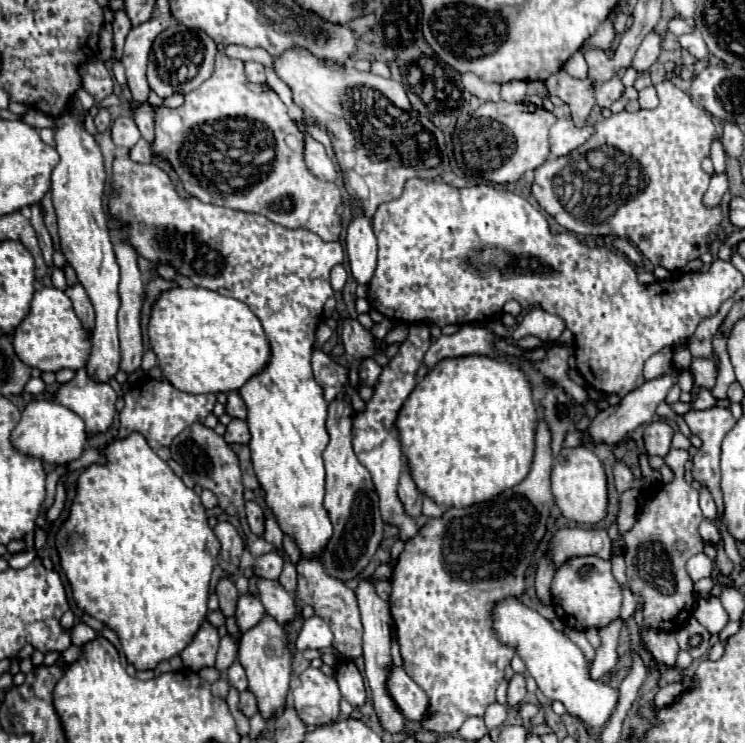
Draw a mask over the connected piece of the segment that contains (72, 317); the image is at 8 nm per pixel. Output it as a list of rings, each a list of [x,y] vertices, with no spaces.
[[[42,287],[34,293],[28,315],[14,331],[12,345],[20,361],[30,367],[38,367],[40,371],[60,371],[64,367],[78,371],[90,357],[86,329],[80,325],[70,297],[56,287]]]

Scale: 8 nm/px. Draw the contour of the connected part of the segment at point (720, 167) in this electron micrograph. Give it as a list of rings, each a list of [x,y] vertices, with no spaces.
[[[716,141],[716,145],[718,145],[718,155],[710,155],[710,159],[712,159],[715,173],[720,174],[725,171],[726,157],[724,157],[724,149],[722,149],[720,141]]]

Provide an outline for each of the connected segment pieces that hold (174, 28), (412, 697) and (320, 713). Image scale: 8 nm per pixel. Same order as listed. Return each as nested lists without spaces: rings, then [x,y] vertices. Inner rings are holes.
[[[170,23],[154,41],[150,59],[148,59],[148,83],[150,89],[166,99],[172,93],[190,93],[196,87],[200,87],[202,81],[206,81],[214,71],[214,55],[216,55],[216,43],[200,29],[188,29],[180,23]]]
[[[392,665],[386,679],[386,689],[400,713],[410,721],[422,721],[428,711],[426,693],[406,675],[402,667]]]
[[[308,667],[300,675],[300,687],[292,691],[298,717],[306,725],[328,725],[340,715],[340,691],[334,677]]]

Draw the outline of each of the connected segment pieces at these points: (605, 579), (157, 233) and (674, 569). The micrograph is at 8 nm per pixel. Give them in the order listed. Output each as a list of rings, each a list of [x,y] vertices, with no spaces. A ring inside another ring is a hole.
[[[578,557],[566,561],[552,579],[552,603],[558,619],[578,631],[586,631],[590,627],[600,629],[618,619],[622,607],[622,591],[612,575],[610,561],[600,557]]]
[[[114,157],[112,183],[108,193],[108,213],[116,229],[126,227],[128,243],[138,255],[152,263],[168,263],[180,275],[188,277],[194,285],[218,291],[226,297],[234,297],[250,307],[260,319],[270,343],[270,361],[266,367],[252,375],[242,387],[240,397],[248,407],[246,423],[250,427],[250,453],[254,473],[266,491],[266,503],[278,519],[282,531],[296,539],[302,557],[320,557],[320,549],[332,537],[332,523],[324,513],[324,463],[322,451],[328,445],[326,433],[326,409],[320,385],[314,381],[310,359],[322,309],[328,297],[332,297],[330,269],[344,259],[342,245],[326,243],[308,229],[286,229],[262,215],[234,211],[210,203],[202,203],[196,197],[182,197],[172,183],[170,175],[154,163],[134,163],[130,157]]]
[[[674,449],[664,457],[674,479],[670,483],[660,483],[652,493],[644,493],[642,511],[638,513],[634,527],[622,535],[628,587],[644,599],[644,623],[654,629],[680,629],[692,615],[696,603],[694,583],[686,573],[686,561],[702,551],[698,525],[704,515],[698,507],[698,491],[684,479],[686,461],[688,451]]]

